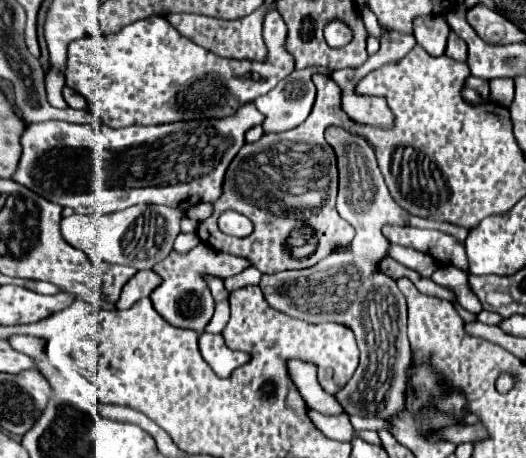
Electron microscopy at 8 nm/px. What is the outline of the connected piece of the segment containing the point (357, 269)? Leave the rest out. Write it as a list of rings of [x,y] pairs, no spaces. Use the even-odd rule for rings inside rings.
[[[330,128],[326,132],[326,140],[338,156],[340,190],[336,210],[348,224],[354,226],[356,236],[348,252],[332,254],[312,268],[262,274],[260,288],[274,310],[292,318],[300,318],[310,324],[336,322],[348,326],[360,348],[360,364],[350,382],[336,394],[336,400],[350,416],[380,416],[384,420],[392,420],[392,416],[400,416],[406,408],[406,372],[412,364],[412,356],[406,336],[406,298],[398,290],[396,282],[376,268],[376,264],[388,256],[390,248],[390,240],[382,236],[382,228],[388,224],[434,228],[456,236],[460,242],[464,242],[468,230],[448,222],[416,218],[400,208],[384,184],[372,146],[364,138],[348,134],[342,128]]]

